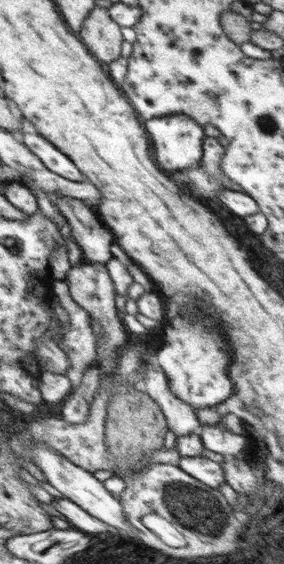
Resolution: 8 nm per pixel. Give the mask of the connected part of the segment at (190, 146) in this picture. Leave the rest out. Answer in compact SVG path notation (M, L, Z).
M170 114L169 116L142 121L146 133L152 139L152 145L156 149L156 163L160 163L160 169L164 171L182 171L186 165L199 163L203 154L204 128L184 114Z

